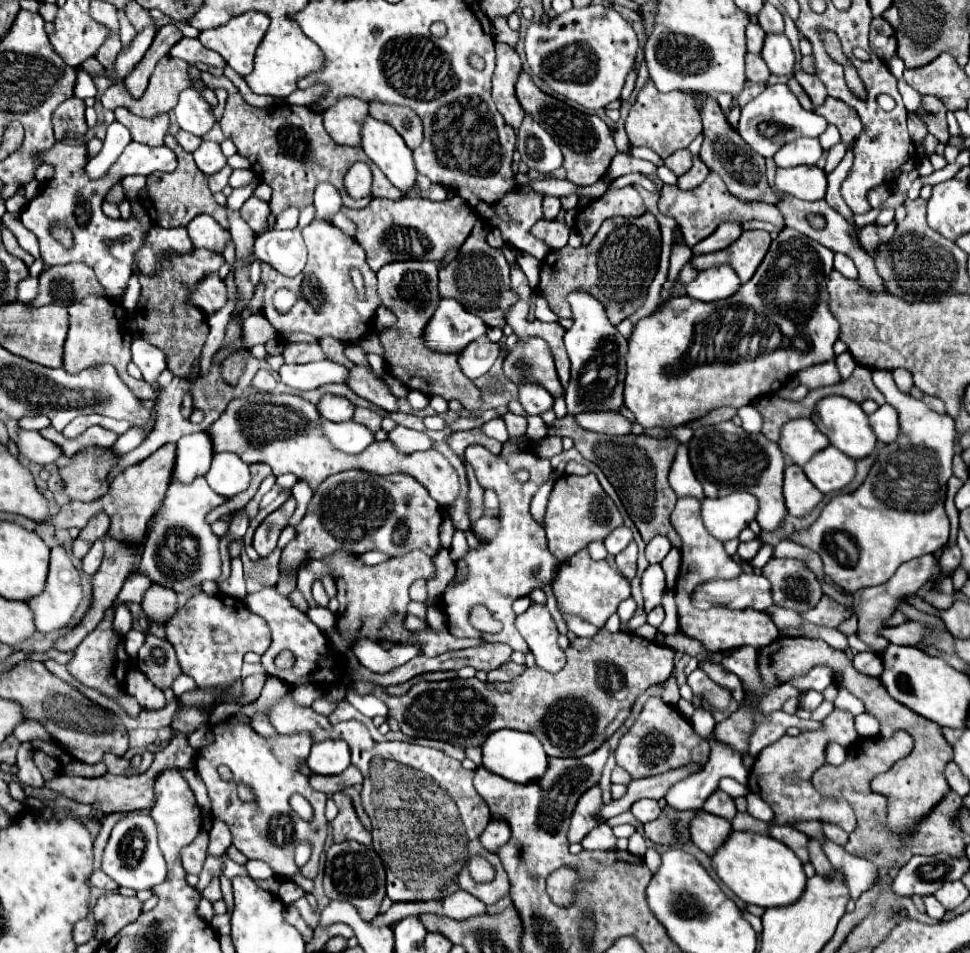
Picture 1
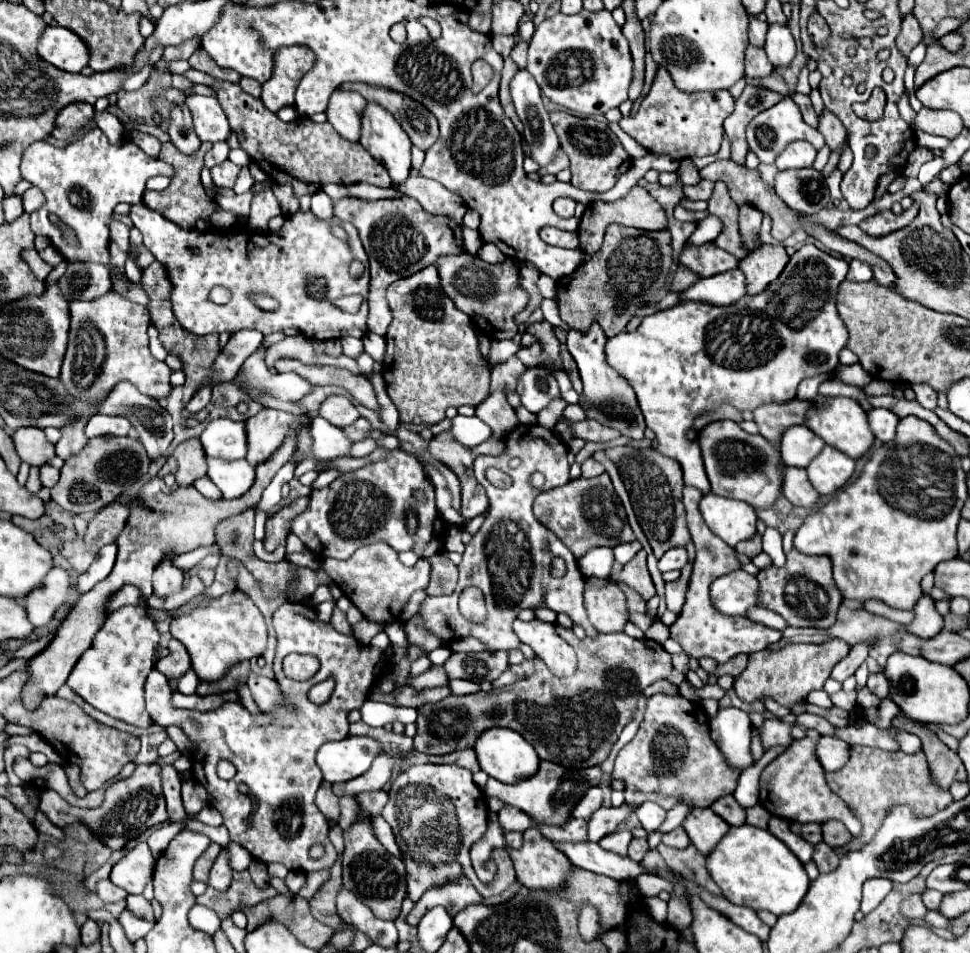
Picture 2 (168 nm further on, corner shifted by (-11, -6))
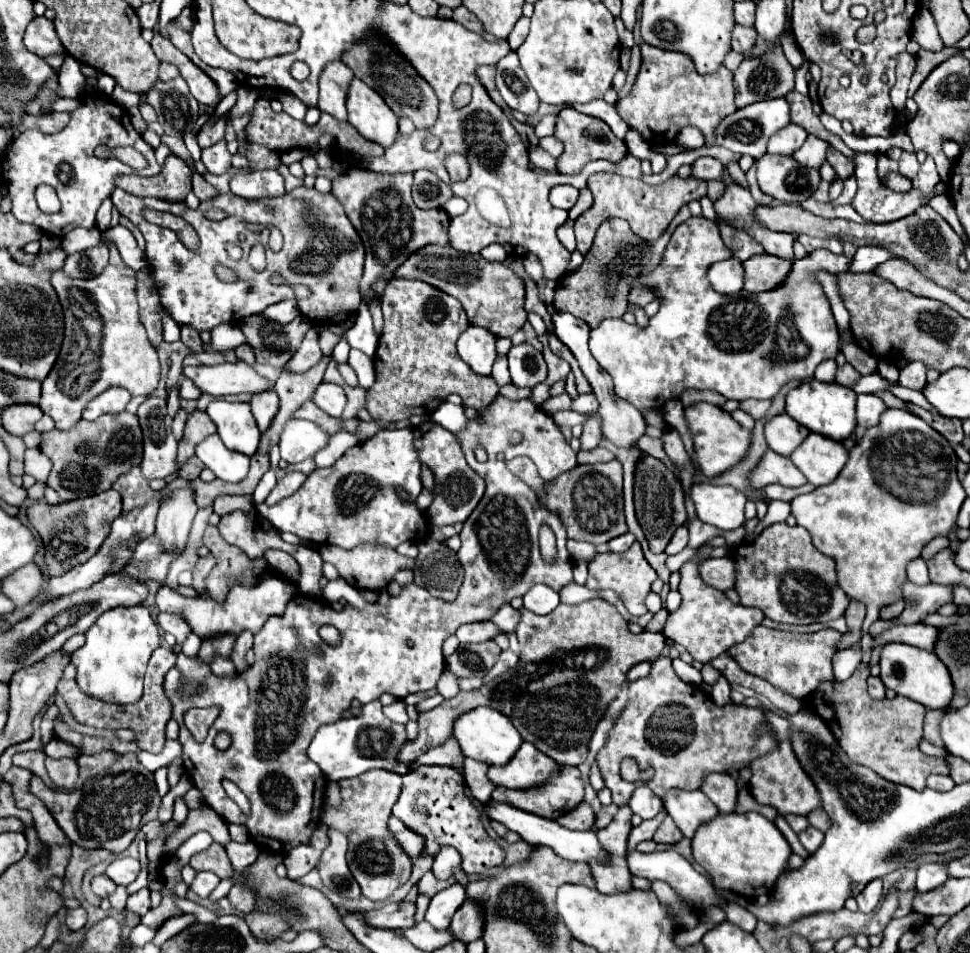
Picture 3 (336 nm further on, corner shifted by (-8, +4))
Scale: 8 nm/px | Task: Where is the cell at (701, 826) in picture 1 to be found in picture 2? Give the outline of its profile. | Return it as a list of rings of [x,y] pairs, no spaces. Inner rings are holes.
[[[692,809],[682,827],[692,845],[704,855],[708,855],[730,829],[730,825],[726,825],[726,821],[722,821],[722,817],[718,817],[712,809]]]

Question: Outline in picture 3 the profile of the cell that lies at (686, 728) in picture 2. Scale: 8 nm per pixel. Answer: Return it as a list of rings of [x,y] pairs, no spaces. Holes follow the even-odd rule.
[[[659,657],[651,663],[649,677],[629,683],[629,705],[615,721],[607,745],[597,755],[597,763],[605,785],[613,793],[613,803],[621,807],[629,803],[633,791],[641,785],[647,785],[661,799],[671,789],[695,791],[707,775],[729,773],[731,769],[741,771],[753,759],[771,753],[777,745],[779,741],[759,707],[715,707],[709,693],[683,683],[675,675],[669,657]],[[625,757],[635,759],[641,769],[655,769],[653,779],[647,783],[623,781],[619,769]]]

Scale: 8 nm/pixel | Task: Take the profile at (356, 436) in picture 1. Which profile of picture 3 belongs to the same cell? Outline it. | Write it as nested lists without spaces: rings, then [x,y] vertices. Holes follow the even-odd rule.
[[[293,419],[281,433],[279,441],[281,459],[293,465],[309,457],[315,457],[315,453],[319,453],[329,443],[329,437],[331,435],[327,435],[327,431],[323,431],[317,423],[305,419]]]

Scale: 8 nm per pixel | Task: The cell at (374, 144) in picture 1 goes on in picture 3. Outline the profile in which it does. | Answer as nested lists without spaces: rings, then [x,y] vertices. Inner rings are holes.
[[[353,79],[349,87],[347,111],[349,123],[365,139],[371,139],[383,149],[395,143],[395,137],[399,135],[399,119],[383,101],[383,97],[367,87],[361,79]]]

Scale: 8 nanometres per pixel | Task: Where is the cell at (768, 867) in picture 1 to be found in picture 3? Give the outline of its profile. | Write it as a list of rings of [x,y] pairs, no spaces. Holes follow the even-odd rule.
[[[759,813],[717,815],[705,823],[693,837],[693,857],[711,875],[711,881],[721,891],[731,891],[741,897],[769,893],[777,879],[787,873],[791,847],[775,827]]]

